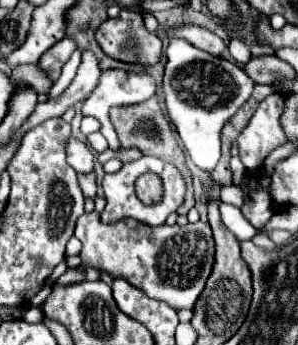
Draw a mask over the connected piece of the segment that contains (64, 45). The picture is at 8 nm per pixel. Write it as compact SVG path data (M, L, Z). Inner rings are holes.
M63 38L41 56L41 60L37 62L37 68L43 70L51 82L57 82L61 76L61 68L69 62L73 52L75 52L75 42L69 38Z

